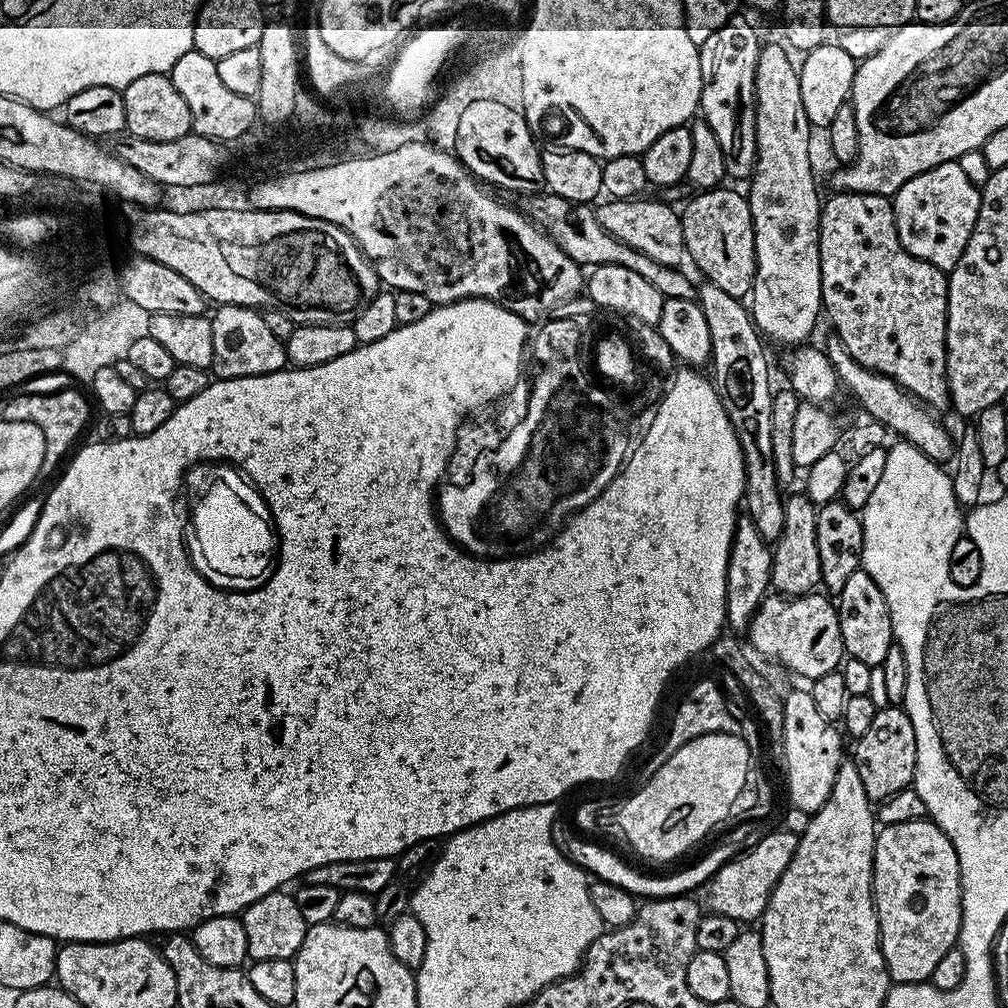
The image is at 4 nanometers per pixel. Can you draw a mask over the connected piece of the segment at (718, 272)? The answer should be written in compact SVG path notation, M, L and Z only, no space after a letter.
M728 187L697 191L696 197L682 208L684 250L707 283L726 290L726 294L744 298L751 293L756 277L754 226L747 195Z

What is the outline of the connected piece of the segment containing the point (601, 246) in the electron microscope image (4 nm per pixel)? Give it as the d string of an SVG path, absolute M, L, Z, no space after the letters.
M532 194L522 205L522 211L537 228L544 231L550 239L557 244L568 257L581 266L595 266L597 264L613 264L614 266L626 266L626 270L634 270L634 274L642 274L646 282L654 285L665 296L686 298L693 300L697 297L698 290L695 283L677 267L667 267L662 262L642 254L642 250L634 250L634 246L626 246L614 234L610 234L598 222L596 208L592 204L575 204L566 198L558 198L551 194Z

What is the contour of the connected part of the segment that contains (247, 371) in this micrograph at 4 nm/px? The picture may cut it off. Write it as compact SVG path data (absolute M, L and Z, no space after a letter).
M221 304L215 311L210 316L214 334L214 358L210 369L213 377L233 380L285 371L288 356L284 353L284 341L274 338L257 309L241 304Z

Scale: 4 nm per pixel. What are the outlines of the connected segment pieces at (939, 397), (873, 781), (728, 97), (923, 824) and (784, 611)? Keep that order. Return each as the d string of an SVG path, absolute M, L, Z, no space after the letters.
M836 192L832 197L823 201L820 210L820 303L822 305L823 315L828 316L828 320L832 323L835 339L839 340L841 346L850 354L850 358L854 358L854 362L861 364L863 368L869 368L871 372L878 372L882 376L888 376L896 385L904 391L909 392L911 396L915 396L921 404L927 406L929 409L937 410L936 408L949 407L950 401L948 398L948 379L946 378L946 330L948 329L948 278L941 268L934 266L930 262L926 262L922 258L914 258L914 254L907 252L902 246L902 242L898 238L898 230L896 229L896 212L892 209L892 200L887 196L875 196L869 192Z
M887 706L879 709L873 722L867 727L860 739L855 741L854 759L858 766L858 775L866 794L872 801L879 802L909 787L916 778L916 739L914 722L910 722L908 713L900 706Z
M744 14L731 16L726 26L721 26L706 42L699 44L700 65L702 66L702 94L699 111L702 119L714 130L718 146L722 146L722 158L726 158L726 170L731 179L747 181L756 167L756 91L754 70L758 66L758 54L762 40L756 37L756 28Z
M928 818L883 825L876 834L872 897L880 923L880 949L888 967L889 977L897 984L918 984L927 981L934 966L938 966L938 961L946 955L946 950L957 947L960 938L960 863L950 838L946 838L946 834Z
M769 594L760 603L760 608L754 614L746 633L747 643L752 643L751 651L765 656L768 660L777 660L785 664L796 676L801 676L805 682L811 682L822 678L822 674L830 674L841 667L840 659L845 659L844 643L842 642L842 626L840 625L840 614L835 603L827 600L829 597L816 596L817 594L805 594L785 598L780 594Z

